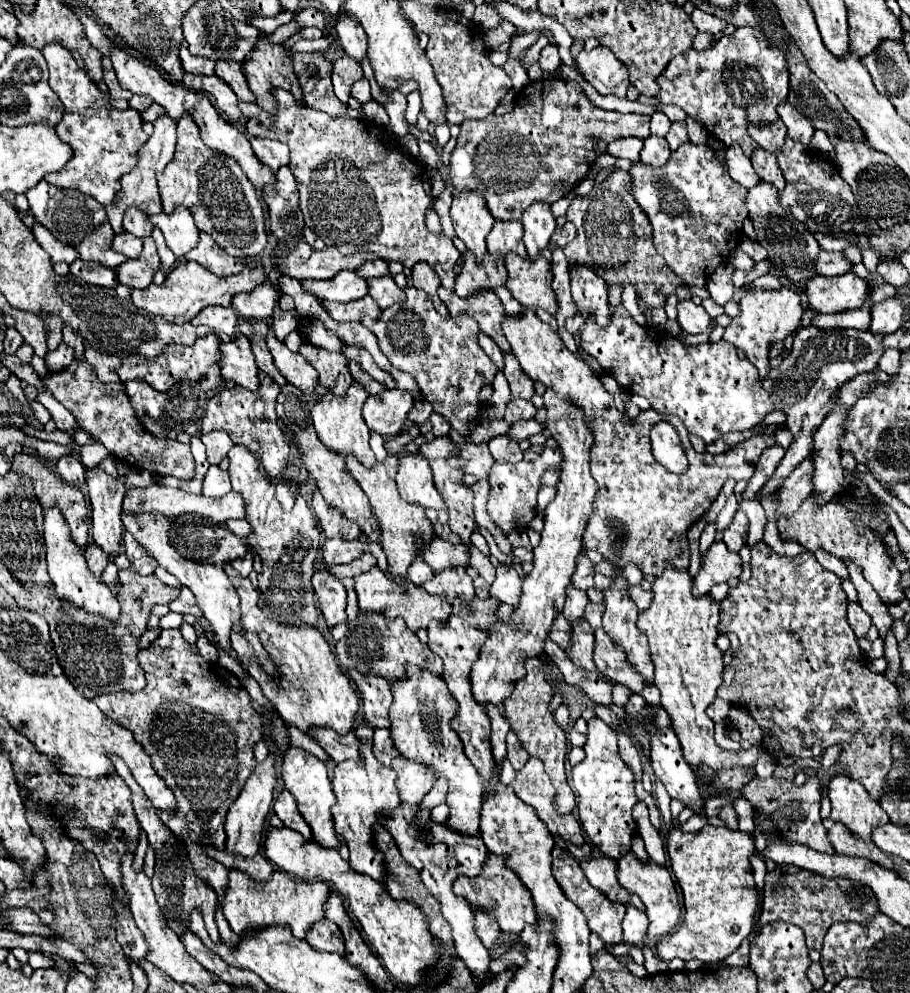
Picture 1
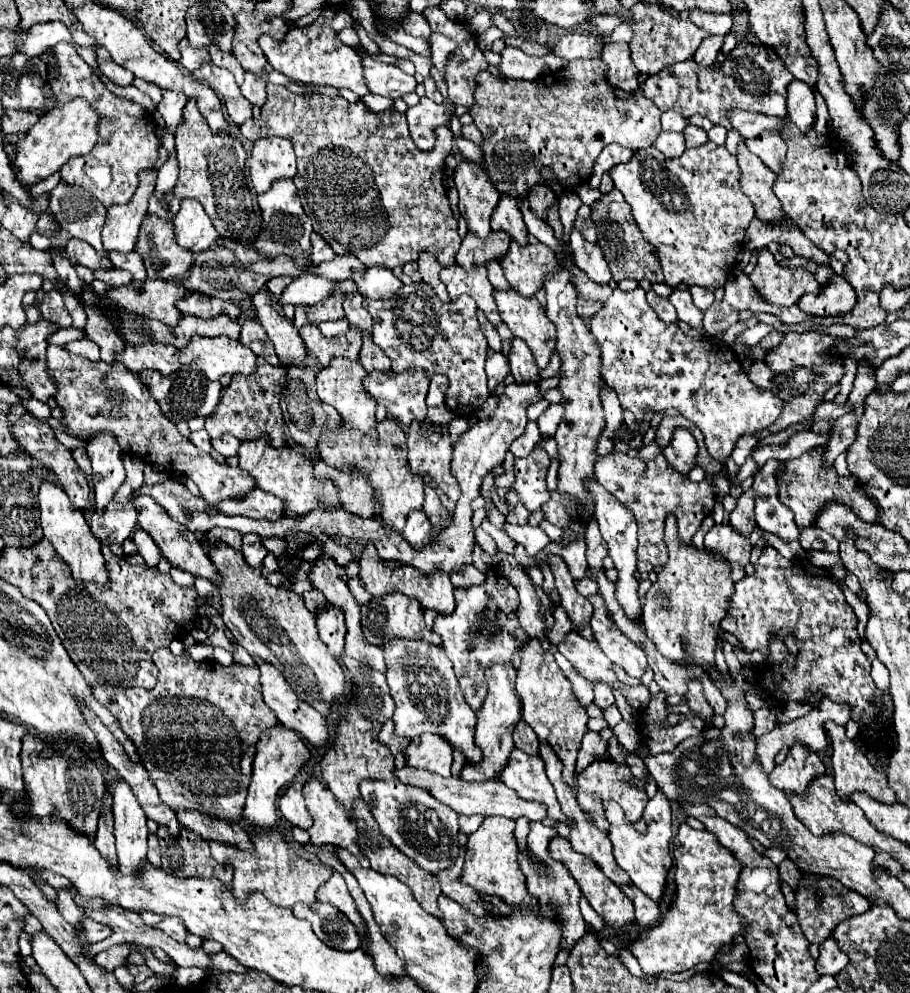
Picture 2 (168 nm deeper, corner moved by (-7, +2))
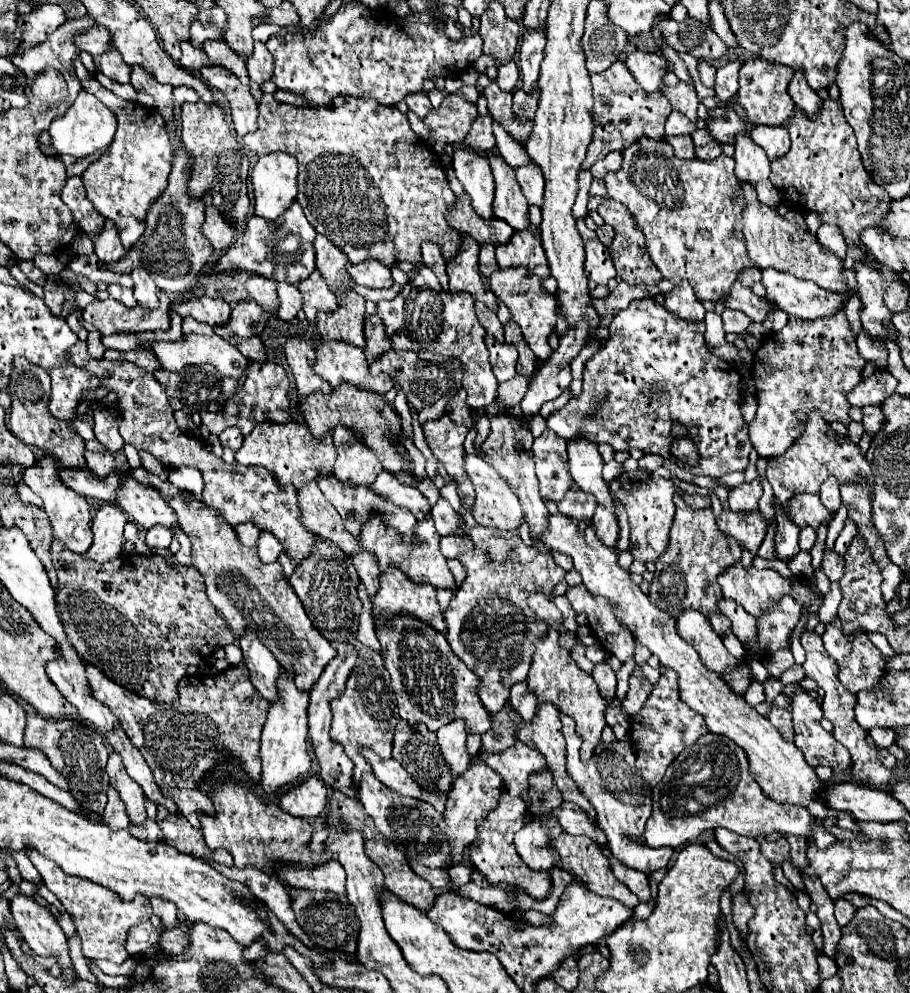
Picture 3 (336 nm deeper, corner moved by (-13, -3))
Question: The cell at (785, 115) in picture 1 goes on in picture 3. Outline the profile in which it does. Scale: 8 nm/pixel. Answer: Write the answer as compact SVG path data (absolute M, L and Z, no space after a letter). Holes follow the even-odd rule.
M796 71L790 85L788 85L788 93L794 99L796 107L806 111L806 115L810 115L814 119L814 115L818 115L818 111L822 109L822 99L818 97L818 93L808 85L806 77L802 71Z

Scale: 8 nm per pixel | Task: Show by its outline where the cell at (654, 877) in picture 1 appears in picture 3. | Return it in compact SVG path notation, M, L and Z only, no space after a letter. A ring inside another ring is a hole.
M560 713L560 723L562 723L564 739L566 739L566 749L568 749L568 757L566 757L568 775L578 785L578 789L586 795L586 799L592 803L592 807L596 811L596 821L610 839L608 847L610 847L612 855L616 855L616 859L622 859L622 863L626 863L628 867L634 867L644 873L652 873L652 871L668 865L668 861L674 853L674 851L670 851L670 847L660 847L658 851L654 851L652 847L638 847L638 843L634 843L632 839L624 839L624 835L638 835L638 831L642 831L642 827L652 811L652 799L650 799L652 789L650 789L650 785L646 785L646 781L634 767L632 743L630 741L614 741L612 747L606 747L600 741L598 747L594 749L592 757L582 761L580 753L578 753L582 739L576 735L574 721L570 721L568 715Z

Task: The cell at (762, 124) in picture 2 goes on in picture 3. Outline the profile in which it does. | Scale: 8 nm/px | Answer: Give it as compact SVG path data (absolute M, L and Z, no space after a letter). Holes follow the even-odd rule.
M712 109L708 111L708 123L706 131L718 141L718 143L734 143L734 135L738 131L746 131L744 121L730 109Z

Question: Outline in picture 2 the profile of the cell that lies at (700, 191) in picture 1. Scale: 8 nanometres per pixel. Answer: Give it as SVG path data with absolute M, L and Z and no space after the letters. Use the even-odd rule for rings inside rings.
M714 142L686 148L678 158L664 158L654 146L650 146L638 150L630 162L614 166L610 176L614 188L618 188L624 194L624 200L632 206L632 216L636 218L644 238L656 246L668 286L676 288L680 282L686 282L688 286L704 286L708 290L724 286L744 244L744 232L754 218L754 206L740 190L740 168L736 156Z

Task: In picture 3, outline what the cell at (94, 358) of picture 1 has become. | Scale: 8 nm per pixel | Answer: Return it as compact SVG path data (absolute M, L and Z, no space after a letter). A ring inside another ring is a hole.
M158 293L160 297L160 307L150 311L144 307L122 307L122 303L114 299L106 301L92 301L90 305L84 307L82 317L84 321L92 323L98 327L102 335L114 335L114 333L138 333L138 331L156 331L162 329L166 331L170 327L170 317L168 317L168 305L170 299L166 293Z

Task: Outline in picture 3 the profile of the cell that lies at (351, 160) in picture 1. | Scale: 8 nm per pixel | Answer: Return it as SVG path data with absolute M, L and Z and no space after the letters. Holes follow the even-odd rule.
M264 93L262 99L260 99L260 115L258 115L258 129L250 135L244 137L244 145L248 151L252 151L254 155L266 155L266 153L276 153L276 151L282 151L282 153L288 153L292 155L296 161L298 161L298 167L300 167L300 175L298 175L298 187L300 187L300 193L298 193L298 203L302 205L304 213L306 213L306 219L310 221L310 225L316 229L316 233L328 237L336 247L340 247L348 259L352 263L360 263L362 259L366 257L372 257L372 259L378 259L382 263L386 263L388 267L394 265L394 261L408 261L408 263L420 263L420 243L422 241L434 241L442 247L442 253L446 257L446 261L450 261L454 257L454 253L458 251L458 231L452 229L444 217L446 213L446 207L450 203L454 203L456 195L452 193L450 185L448 185L448 179L444 175L444 167L440 165L440 157L410 129L410 123L408 119L396 109L396 107L386 107L386 105L380 105L378 101L374 99L354 99L354 97L338 97L336 103L334 103L334 109L324 109L322 111L310 111L308 107L294 107L294 105L286 105L286 103L276 103L274 97L270 93ZM378 241L392 241L396 251L372 251L372 245L378 243Z

